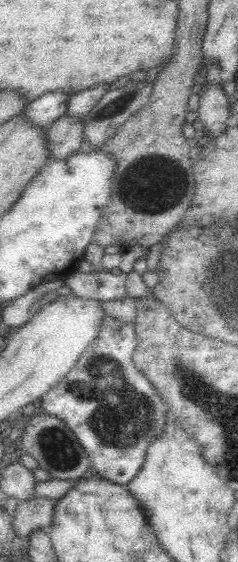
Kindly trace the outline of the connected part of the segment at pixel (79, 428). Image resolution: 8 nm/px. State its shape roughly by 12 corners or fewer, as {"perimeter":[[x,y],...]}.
{"perimeter":[[135,324],[97,337],[44,397],[124,486],[169,404],[137,369]]}

